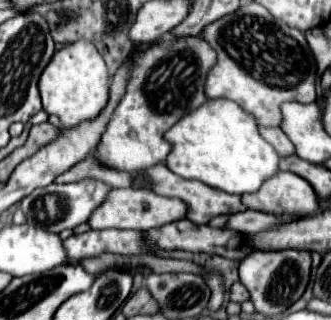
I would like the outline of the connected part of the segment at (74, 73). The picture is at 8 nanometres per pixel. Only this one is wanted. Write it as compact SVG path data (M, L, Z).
M77 40L73 44L57 50L39 78L39 94L43 100L43 110L55 114L63 128L77 126L83 120L95 118L107 104L109 74L105 60L89 40Z

